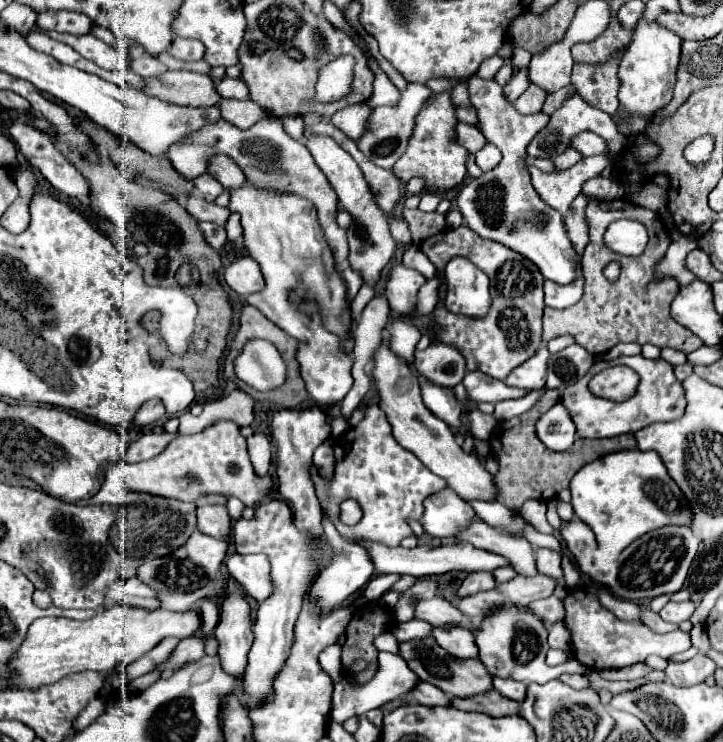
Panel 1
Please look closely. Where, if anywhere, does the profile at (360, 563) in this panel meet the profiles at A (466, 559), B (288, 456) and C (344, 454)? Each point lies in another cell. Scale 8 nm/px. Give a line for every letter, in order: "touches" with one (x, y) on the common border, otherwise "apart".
A: touches (369, 556)
B: touches (322, 527)
C: touches (339, 532)

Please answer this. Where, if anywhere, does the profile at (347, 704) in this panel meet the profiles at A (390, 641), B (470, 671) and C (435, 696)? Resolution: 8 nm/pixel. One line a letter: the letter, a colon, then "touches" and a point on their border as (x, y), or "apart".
A: touches (389, 652)
B: touches (408, 666)
C: touches (412, 687)

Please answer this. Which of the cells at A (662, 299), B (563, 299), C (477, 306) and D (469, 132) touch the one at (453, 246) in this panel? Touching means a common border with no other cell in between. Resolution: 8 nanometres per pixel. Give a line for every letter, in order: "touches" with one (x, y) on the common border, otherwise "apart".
A: touches (542, 327)
B: touches (543, 293)
C: touches (447, 288)
D: apart

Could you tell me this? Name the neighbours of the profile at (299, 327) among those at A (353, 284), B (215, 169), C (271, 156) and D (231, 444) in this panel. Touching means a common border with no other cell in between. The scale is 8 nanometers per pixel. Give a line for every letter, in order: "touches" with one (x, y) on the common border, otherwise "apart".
A: touches (346, 289)
B: touches (238, 187)
C: touches (313, 206)
D: apart

